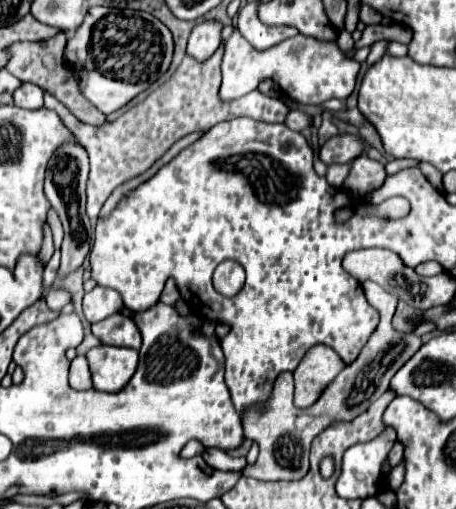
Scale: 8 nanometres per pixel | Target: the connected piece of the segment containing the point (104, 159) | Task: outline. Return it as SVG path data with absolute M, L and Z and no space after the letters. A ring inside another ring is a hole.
M224 43L218 47L218 51L212 57L204 61L198 61L186 55L178 71L166 85L152 91L142 103L134 105L130 111L126 111L118 119L108 121L100 127L78 121L64 103L60 103L52 93L44 91L44 107L56 111L60 119L64 121L64 125L68 125L72 133L76 133L76 137L80 139L80 145L88 151L90 177L86 183L86 213L92 221L98 217L104 201L108 199L114 187L146 171L156 159L160 159L170 149L170 145L176 139L194 131L210 129L216 123L242 117L242 115L258 119L258 121L266 121L266 123L284 123L288 107L280 99L266 97L260 91L250 91L242 99L236 99L230 103L222 103L218 99L222 55L224 55Z

